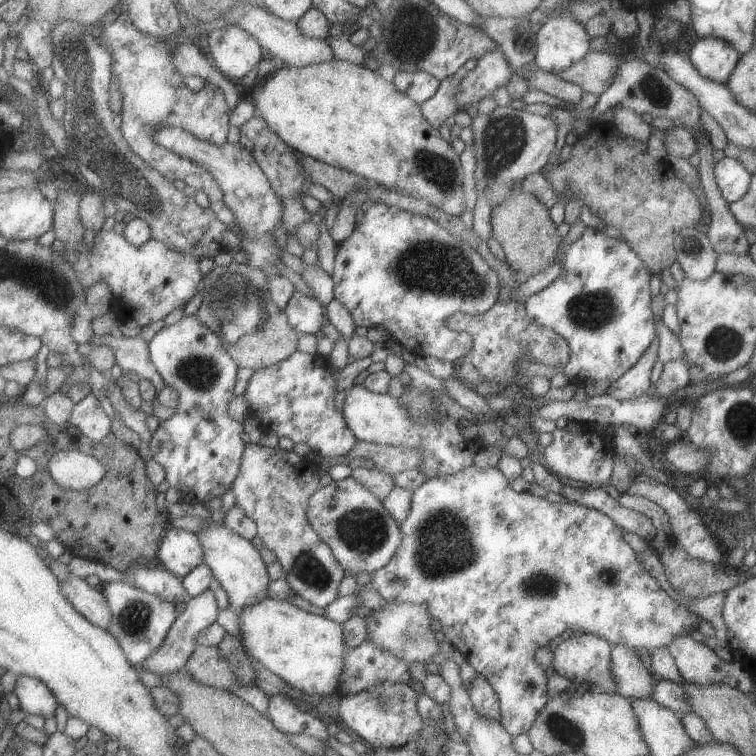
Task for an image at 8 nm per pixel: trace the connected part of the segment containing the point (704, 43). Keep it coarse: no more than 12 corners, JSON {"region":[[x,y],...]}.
{"region":[[698,39],[689,61],[703,78],[726,84],[738,60],[730,44]]}

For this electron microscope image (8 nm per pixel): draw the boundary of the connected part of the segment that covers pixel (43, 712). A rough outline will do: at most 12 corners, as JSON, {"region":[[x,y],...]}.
{"region":[[18,676],[20,708],[43,718],[59,708],[56,694],[41,679]]}

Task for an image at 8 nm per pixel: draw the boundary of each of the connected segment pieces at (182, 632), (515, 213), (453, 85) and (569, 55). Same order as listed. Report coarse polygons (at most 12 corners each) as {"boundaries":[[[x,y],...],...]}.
{"boundaries":[[[213,590],[191,597],[166,641],[142,667],[185,668],[199,633],[218,622]],[[511,192],[492,238],[518,278],[545,270],[561,237],[548,208]],[[464,73],[442,78],[435,94],[419,104],[438,130],[458,111],[455,96]],[[549,17],[534,26],[534,63],[558,75],[591,50],[583,24]]]}

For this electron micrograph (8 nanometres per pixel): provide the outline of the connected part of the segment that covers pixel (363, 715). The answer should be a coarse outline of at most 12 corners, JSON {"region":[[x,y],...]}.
{"region":[[414,684],[341,697],[371,749],[410,747],[424,726]]}

